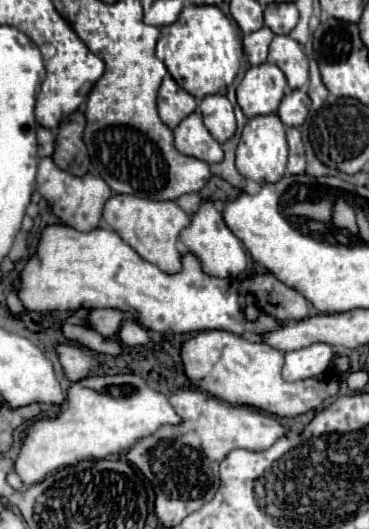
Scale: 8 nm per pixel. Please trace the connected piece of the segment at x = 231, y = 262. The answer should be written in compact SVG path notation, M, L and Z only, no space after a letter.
M209 199L201 201L197 213L191 215L189 227L185 227L179 235L179 243L187 251L193 251L201 259L203 271L209 273L209 275L215 275L215 277L231 277L233 275L233 277L237 277L247 267L247 255L245 255L245 249L243 249L241 241L225 225L221 209L217 209L217 205Z

